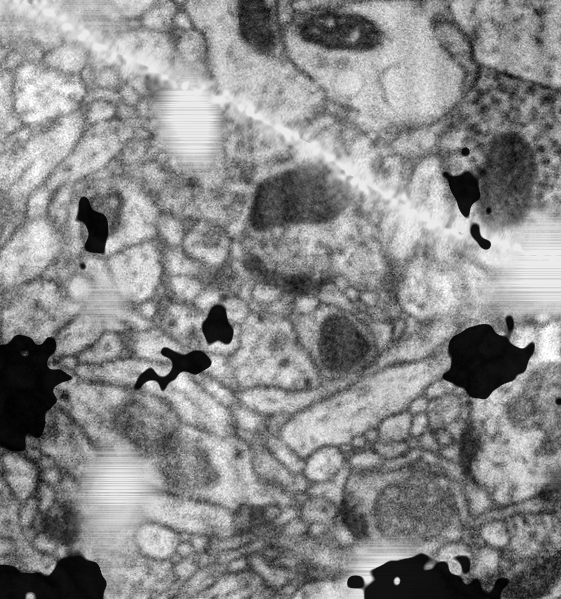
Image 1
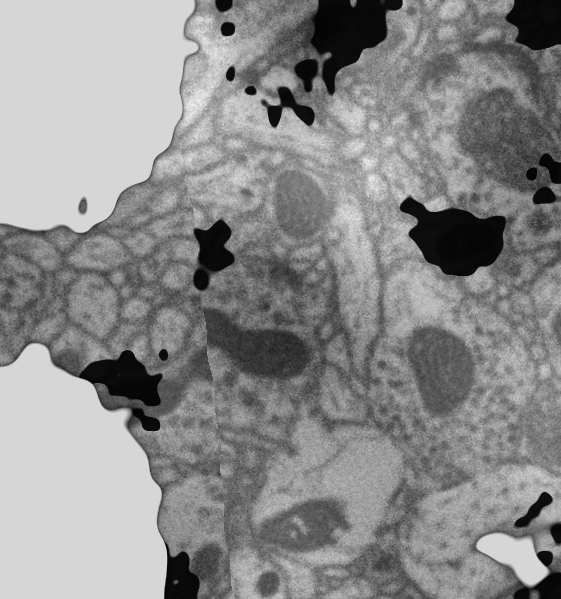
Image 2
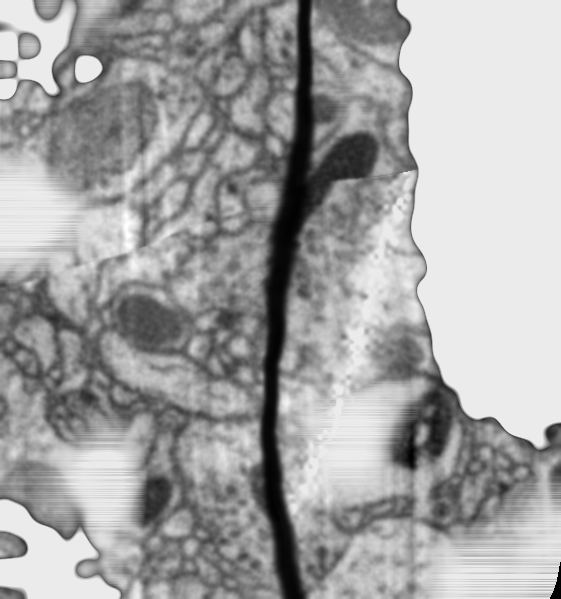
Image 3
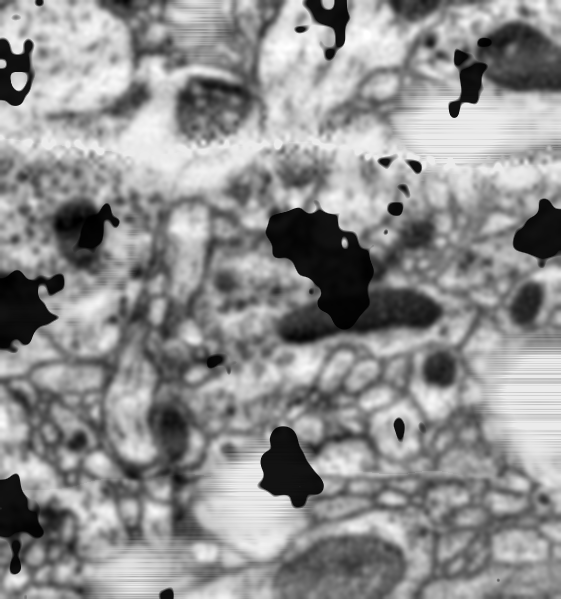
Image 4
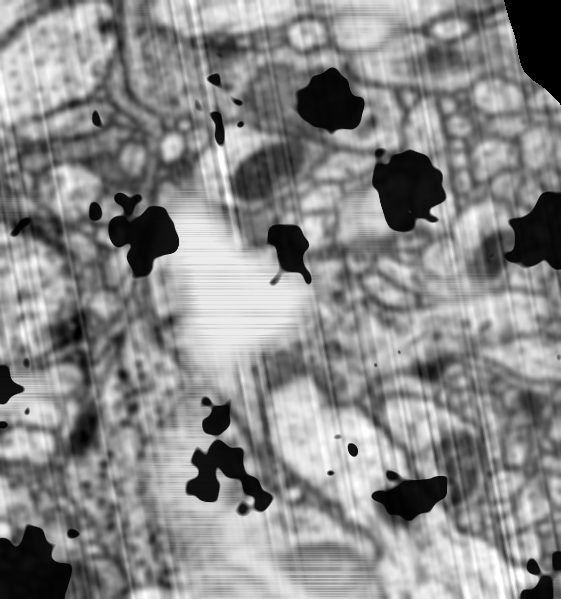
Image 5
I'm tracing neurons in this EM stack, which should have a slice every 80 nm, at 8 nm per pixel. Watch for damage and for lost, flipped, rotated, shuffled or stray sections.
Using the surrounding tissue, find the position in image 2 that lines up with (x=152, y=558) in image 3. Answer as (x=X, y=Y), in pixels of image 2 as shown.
(x=528, y=255)

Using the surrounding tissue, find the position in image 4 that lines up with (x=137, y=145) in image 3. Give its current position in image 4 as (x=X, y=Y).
(x=343, y=542)

